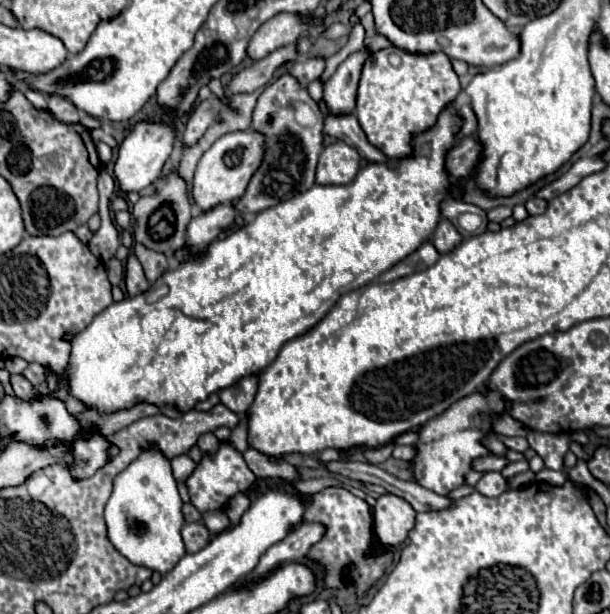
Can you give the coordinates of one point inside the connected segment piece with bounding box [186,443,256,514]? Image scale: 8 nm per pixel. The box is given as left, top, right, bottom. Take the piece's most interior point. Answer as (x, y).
(216, 479)

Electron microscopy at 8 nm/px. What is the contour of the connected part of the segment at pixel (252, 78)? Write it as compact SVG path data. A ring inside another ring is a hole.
M296 43L284 45L276 51L272 51L268 57L256 61L252 67L246 67L246 69L238 71L232 77L232 81L226 89L226 95L232 97L234 93L252 93L260 87L266 87L274 79L274 73L278 69L282 69L286 63L296 63L298 59L300 59L298 45Z

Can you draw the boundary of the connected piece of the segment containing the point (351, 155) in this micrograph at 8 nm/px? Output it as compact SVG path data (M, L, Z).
M338 141L328 145L318 161L316 183L318 185L346 185L360 169L360 155L354 147Z

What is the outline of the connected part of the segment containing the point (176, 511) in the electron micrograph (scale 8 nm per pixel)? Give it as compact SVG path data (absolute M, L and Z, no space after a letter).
M156 447L142 453L114 479L114 491L106 503L104 519L110 543L132 565L148 567L150 571L166 575L186 555L182 539L182 499L172 477L170 461Z

